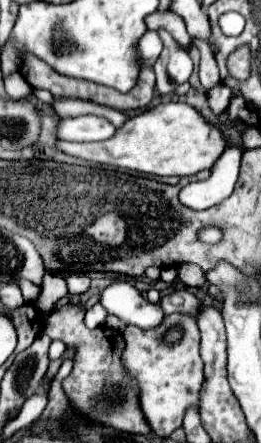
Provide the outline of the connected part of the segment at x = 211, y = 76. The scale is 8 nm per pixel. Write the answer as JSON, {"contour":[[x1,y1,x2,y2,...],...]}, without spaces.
{"contour":[[193,39,193,45,197,45,199,53,201,53,201,65,199,65,199,77,201,77,201,85,205,89,211,89,215,85,221,83,219,79,219,69,217,69,217,61,213,57,213,51,209,47,207,41,203,39]]}

